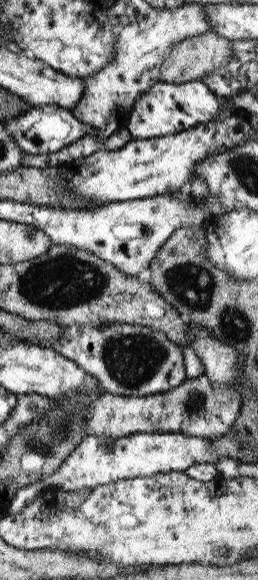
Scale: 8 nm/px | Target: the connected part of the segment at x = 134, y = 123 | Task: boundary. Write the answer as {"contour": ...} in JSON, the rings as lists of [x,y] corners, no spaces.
{"contour":[[[159,80],[136,100],[132,112],[124,124],[132,138],[149,139],[188,130],[197,124],[215,120],[223,111],[223,104],[209,88],[200,81],[166,83]]]}

